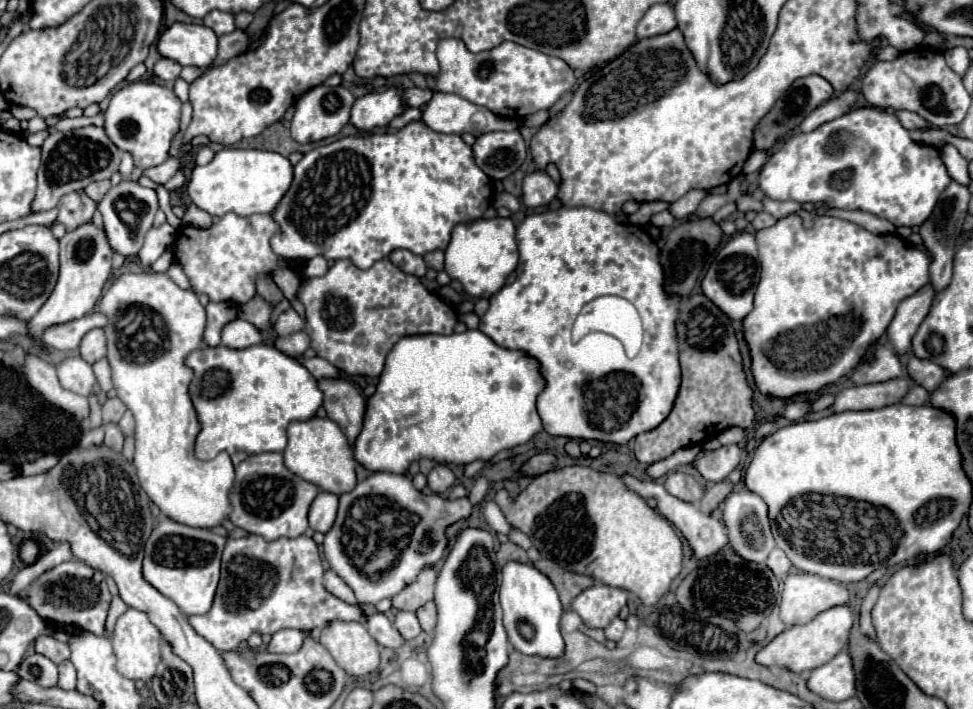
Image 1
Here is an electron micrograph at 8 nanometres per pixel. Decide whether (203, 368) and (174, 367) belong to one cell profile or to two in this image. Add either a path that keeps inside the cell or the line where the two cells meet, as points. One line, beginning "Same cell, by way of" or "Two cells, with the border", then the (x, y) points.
Two cells, with the border (205, 346), (192, 351), (185, 360), (186, 365), (193, 369), (193, 379), (189, 390), (200, 423)

